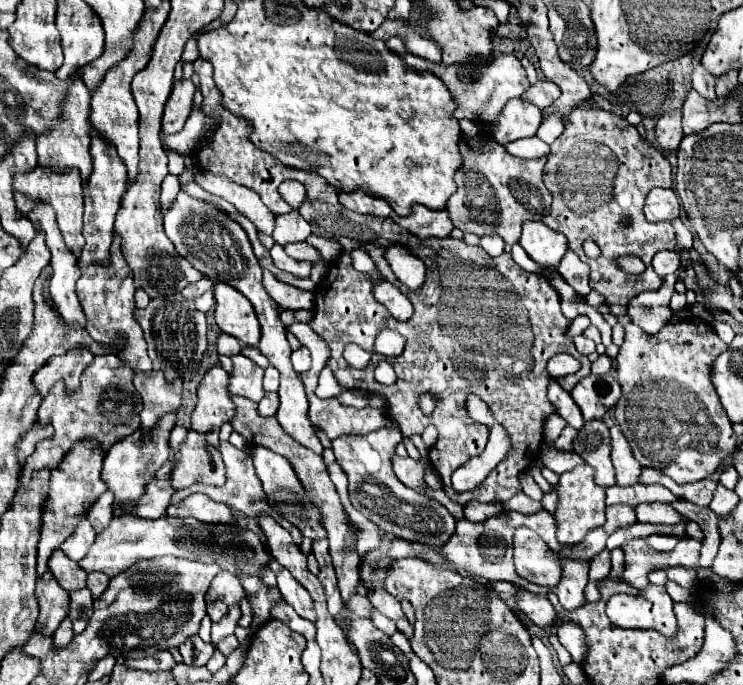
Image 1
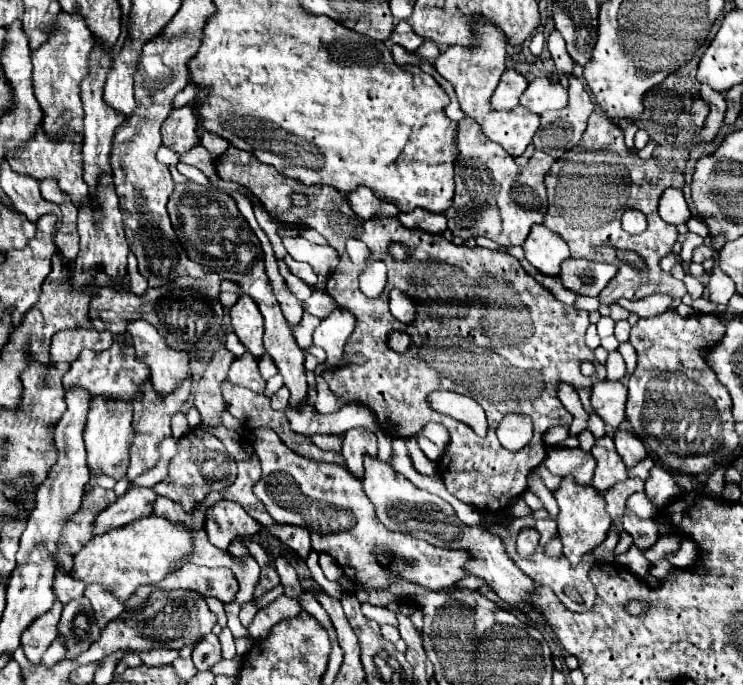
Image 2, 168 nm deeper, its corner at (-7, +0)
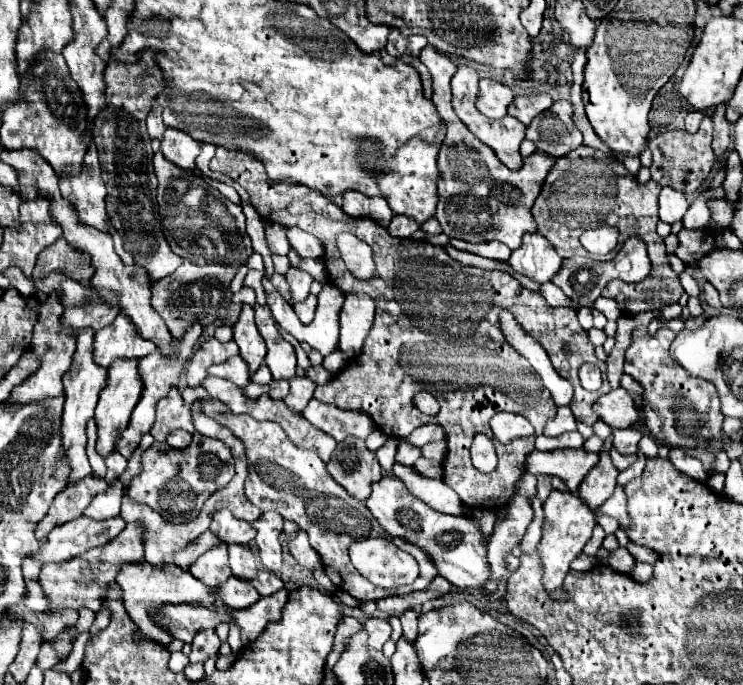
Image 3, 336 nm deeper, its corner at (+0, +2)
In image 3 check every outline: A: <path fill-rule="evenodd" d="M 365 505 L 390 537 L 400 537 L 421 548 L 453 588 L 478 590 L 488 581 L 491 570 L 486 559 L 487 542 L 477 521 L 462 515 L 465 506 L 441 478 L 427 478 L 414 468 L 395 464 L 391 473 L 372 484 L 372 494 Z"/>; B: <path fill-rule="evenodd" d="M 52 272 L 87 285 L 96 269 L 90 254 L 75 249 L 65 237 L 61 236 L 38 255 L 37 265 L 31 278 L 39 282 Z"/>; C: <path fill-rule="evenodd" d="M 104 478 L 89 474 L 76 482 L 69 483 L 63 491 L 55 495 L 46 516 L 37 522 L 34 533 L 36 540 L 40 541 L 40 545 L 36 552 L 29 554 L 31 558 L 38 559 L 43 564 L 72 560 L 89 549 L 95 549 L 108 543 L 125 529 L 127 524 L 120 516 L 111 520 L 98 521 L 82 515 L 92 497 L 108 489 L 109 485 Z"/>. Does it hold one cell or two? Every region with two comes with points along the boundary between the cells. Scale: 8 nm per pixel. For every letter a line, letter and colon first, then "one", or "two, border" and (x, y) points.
A: two, border (389, 473), (397, 478), (413, 496), (418, 497), (437, 512), (461, 515)
B: one
C: two, border (82, 515), (56, 526), (47, 535), (46, 539), (40, 542)

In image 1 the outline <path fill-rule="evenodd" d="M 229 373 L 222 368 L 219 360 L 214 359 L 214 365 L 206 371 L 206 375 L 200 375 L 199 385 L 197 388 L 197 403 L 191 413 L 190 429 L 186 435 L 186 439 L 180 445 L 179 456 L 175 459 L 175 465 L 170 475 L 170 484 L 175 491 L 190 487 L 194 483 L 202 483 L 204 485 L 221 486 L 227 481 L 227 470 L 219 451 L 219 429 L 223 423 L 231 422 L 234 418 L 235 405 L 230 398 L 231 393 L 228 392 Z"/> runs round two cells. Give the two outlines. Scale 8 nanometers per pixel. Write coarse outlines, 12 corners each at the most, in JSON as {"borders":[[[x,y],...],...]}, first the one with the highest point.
{"borders":[[[219,360],[200,375],[190,429],[219,446],[234,418],[229,373]],[[189,429],[175,459],[175,491],[194,483],[221,486],[219,446]]]}

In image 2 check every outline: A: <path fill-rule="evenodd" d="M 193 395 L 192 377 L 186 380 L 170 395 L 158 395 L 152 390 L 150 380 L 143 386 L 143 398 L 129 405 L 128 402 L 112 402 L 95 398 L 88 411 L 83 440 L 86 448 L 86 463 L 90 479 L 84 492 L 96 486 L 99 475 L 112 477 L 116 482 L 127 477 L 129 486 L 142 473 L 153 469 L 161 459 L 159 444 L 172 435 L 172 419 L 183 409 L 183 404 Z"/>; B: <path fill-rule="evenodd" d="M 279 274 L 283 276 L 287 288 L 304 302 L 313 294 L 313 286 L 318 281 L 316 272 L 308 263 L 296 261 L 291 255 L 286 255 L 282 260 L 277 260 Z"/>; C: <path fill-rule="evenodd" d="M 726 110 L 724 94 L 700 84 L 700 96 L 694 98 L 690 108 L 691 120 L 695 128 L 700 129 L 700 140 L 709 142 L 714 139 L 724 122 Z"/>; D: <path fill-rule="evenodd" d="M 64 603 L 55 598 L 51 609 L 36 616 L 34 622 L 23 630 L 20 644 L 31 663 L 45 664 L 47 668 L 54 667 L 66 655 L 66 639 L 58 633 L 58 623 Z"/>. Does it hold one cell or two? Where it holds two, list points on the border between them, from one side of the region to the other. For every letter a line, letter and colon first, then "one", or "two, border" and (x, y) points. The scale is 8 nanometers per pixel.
A: two, border (132, 405), (131, 426), (133, 435), (129, 445), (129, 464), (126, 469), (126, 476)
B: two, border (282, 259), (295, 275), (306, 284), (312, 286)
C: two, border (700, 95), (700, 98), (709, 110), (705, 124), (701, 129)
D: two, border (59, 636), (46, 648), (40, 659), (41, 661)

